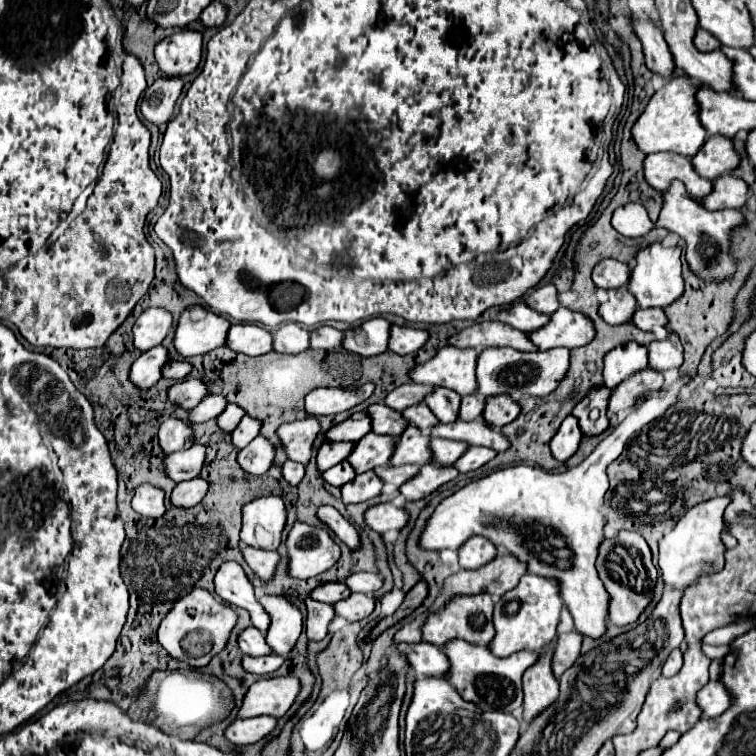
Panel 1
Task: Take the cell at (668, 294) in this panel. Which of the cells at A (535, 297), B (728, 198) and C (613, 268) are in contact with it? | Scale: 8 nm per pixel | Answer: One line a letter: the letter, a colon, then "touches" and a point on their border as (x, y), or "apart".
A: apart
B: apart
C: touches (629, 274)

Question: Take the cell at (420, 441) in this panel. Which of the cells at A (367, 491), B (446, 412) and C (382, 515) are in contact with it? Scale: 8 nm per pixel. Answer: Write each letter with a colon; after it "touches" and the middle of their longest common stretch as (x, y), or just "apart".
A: apart
B: apart
C: apart

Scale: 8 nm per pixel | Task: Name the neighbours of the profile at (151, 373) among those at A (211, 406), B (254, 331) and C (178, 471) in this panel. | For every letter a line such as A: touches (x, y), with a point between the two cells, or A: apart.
A: apart
B: apart
C: apart

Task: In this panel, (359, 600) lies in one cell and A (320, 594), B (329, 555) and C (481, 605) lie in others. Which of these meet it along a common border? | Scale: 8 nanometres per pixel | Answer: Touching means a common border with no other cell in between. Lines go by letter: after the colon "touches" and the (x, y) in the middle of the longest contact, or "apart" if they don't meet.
A: touches (341, 599)
B: apart
C: apart

